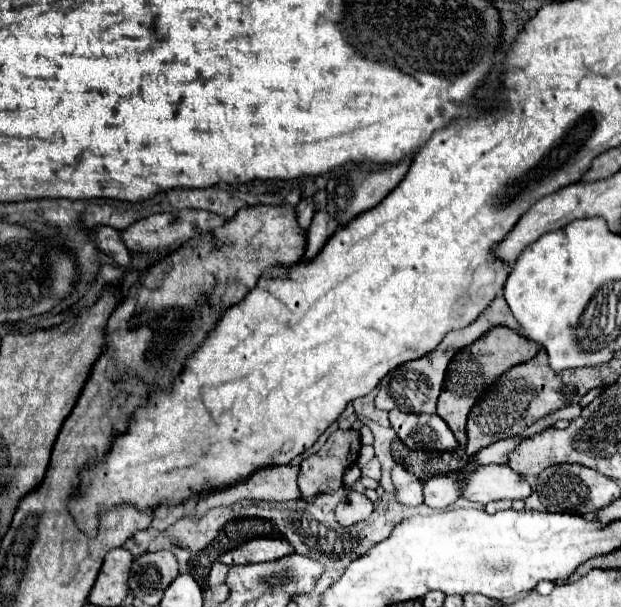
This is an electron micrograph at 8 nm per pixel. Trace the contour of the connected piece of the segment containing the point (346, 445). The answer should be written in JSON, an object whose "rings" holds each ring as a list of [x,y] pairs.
{"rings":[[[335,430],[319,452],[301,462],[299,490],[301,500],[311,502],[323,492],[333,492],[343,486],[343,474],[353,464],[351,432]]]}

